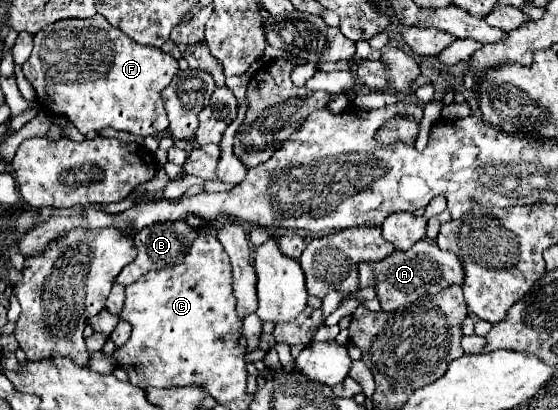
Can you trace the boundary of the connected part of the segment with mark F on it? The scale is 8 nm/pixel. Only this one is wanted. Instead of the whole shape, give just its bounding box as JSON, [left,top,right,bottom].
[21,17,179,137]

